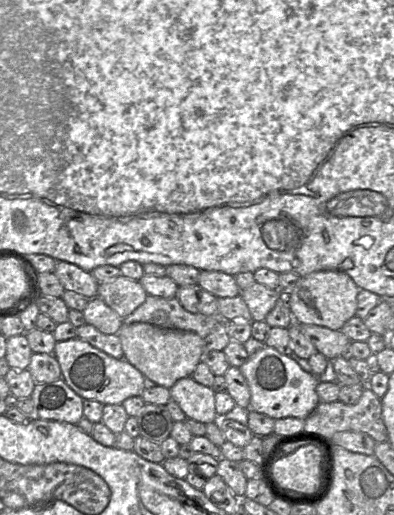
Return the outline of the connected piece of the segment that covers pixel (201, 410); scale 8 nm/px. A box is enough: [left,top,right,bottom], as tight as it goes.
[170,377,218,424]

